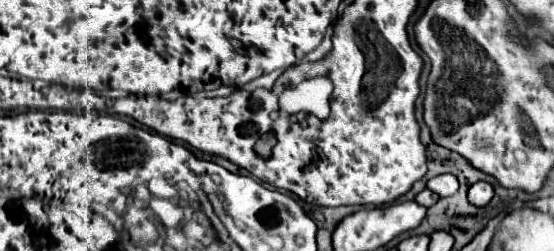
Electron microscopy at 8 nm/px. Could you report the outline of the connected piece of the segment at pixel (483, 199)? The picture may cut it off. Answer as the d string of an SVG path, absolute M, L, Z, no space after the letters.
M476 182L468 190L468 198L476 206L486 206L492 200L492 196L494 196L494 186L488 182Z

